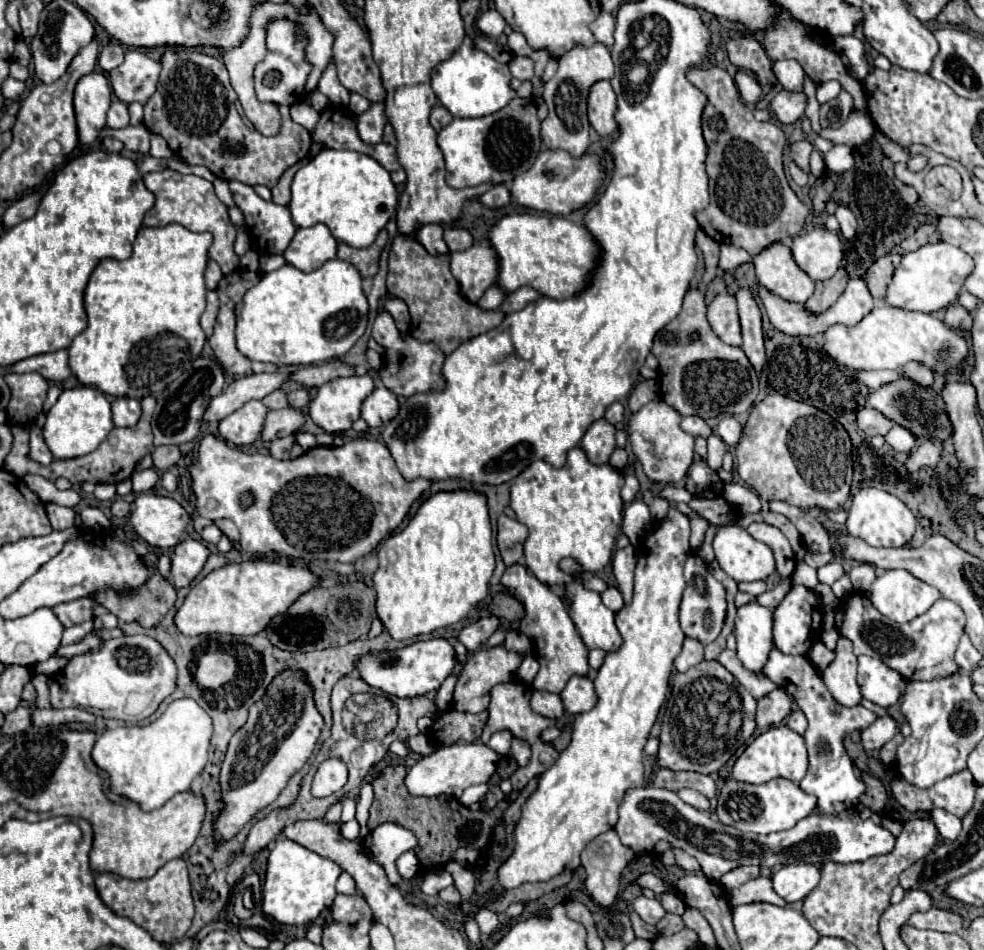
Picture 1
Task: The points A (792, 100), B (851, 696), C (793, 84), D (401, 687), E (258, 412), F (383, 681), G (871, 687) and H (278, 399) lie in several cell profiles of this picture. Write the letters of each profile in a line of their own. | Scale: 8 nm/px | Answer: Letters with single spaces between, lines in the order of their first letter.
A
B
C
D F
E
G
H

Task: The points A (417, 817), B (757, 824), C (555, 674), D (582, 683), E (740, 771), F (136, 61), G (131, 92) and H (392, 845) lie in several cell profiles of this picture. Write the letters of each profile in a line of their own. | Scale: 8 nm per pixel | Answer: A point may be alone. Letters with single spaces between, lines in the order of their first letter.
A
B
C
D
E
F G
H

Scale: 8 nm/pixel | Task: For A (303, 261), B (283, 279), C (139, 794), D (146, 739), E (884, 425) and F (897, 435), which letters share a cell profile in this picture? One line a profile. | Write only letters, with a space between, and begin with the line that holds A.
A
B
C D
E
F

